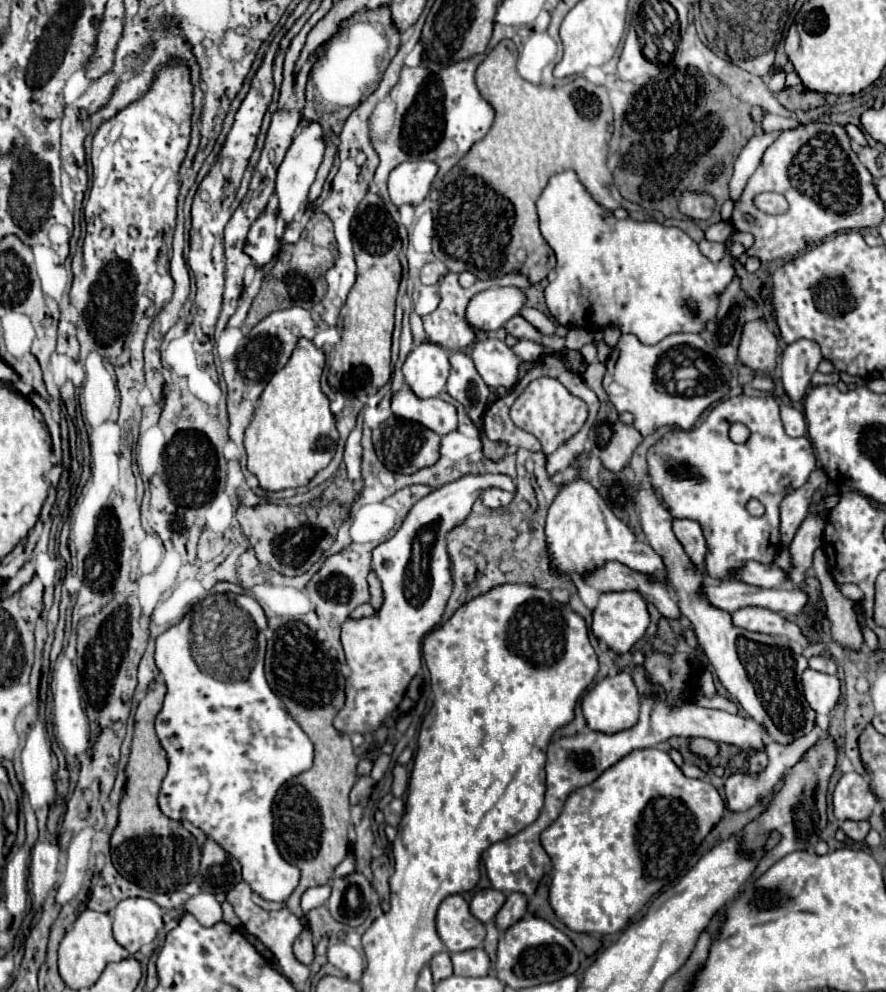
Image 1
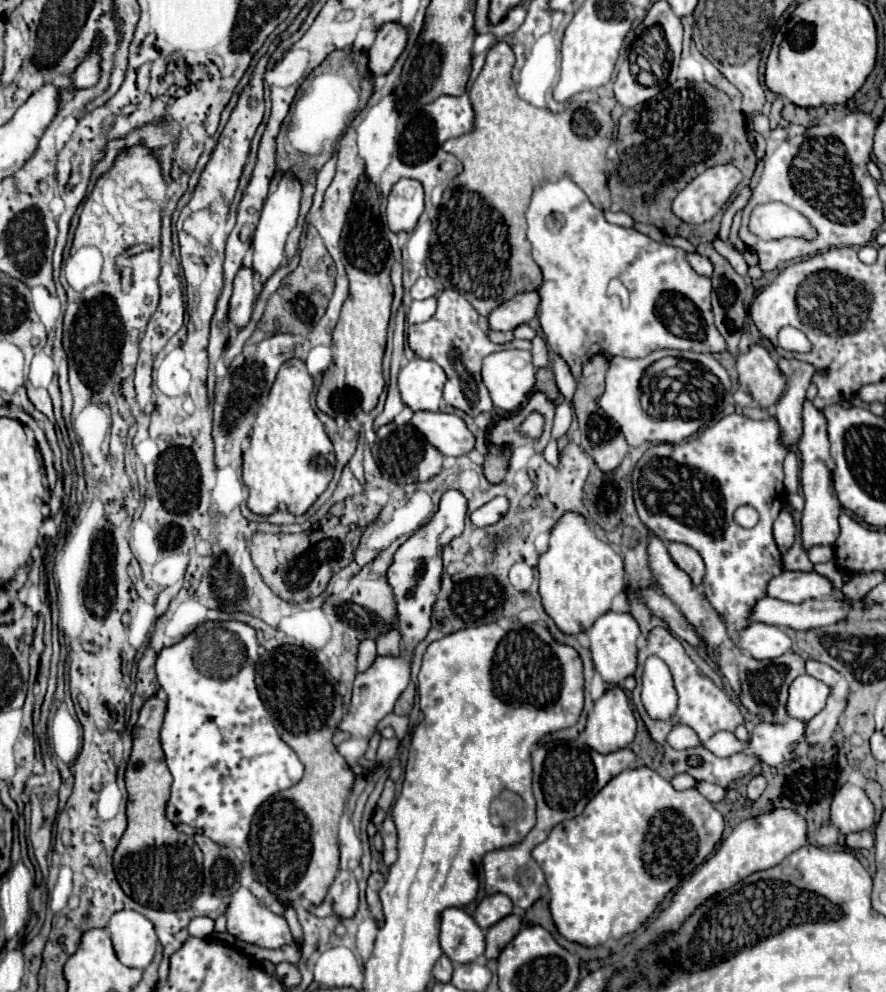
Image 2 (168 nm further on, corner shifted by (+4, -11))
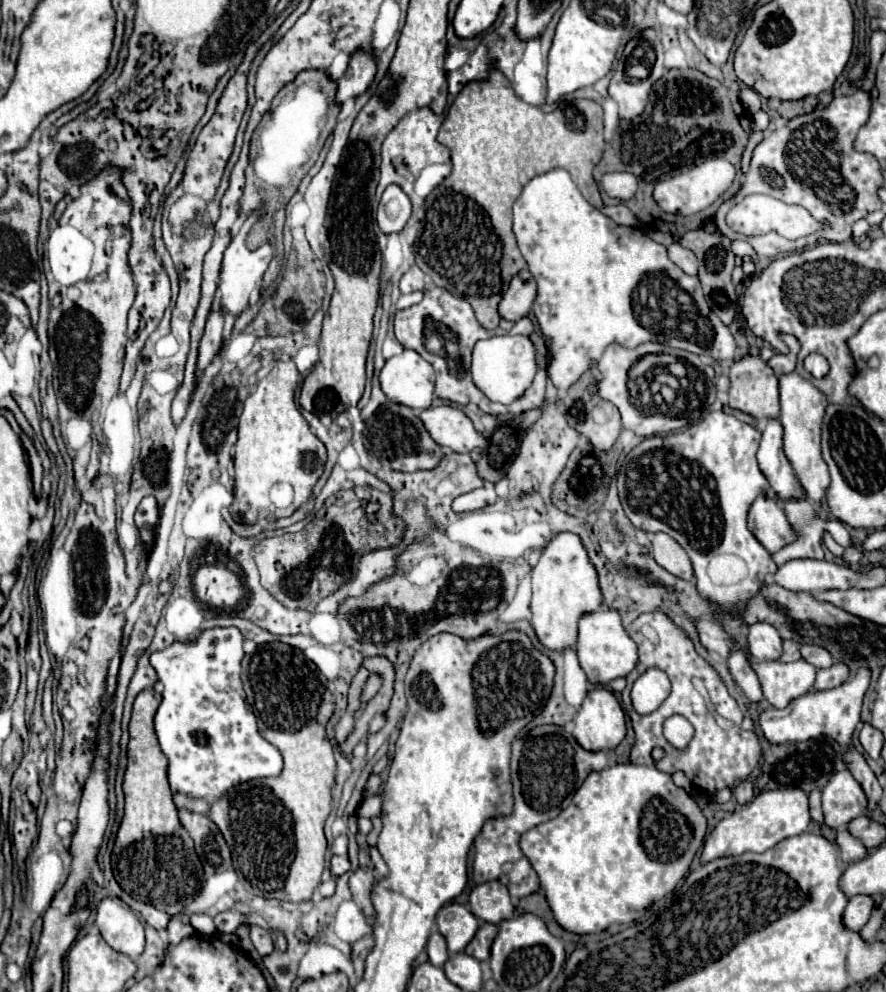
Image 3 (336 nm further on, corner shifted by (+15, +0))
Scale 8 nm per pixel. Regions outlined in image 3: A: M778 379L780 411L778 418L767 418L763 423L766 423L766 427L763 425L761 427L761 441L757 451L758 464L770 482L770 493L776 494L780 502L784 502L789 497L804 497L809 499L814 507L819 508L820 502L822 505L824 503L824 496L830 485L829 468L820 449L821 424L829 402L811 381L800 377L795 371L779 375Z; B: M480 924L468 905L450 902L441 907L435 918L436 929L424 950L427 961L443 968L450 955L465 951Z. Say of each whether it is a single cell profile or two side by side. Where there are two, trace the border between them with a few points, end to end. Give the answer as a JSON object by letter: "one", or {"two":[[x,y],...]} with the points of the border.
{"A":{"two":[[778,417],[779,423],[783,428],[782,447],[784,456],[791,466],[804,496]]},"B":{"two":[[436,928],[445,940],[446,948],[450,954]]}}

